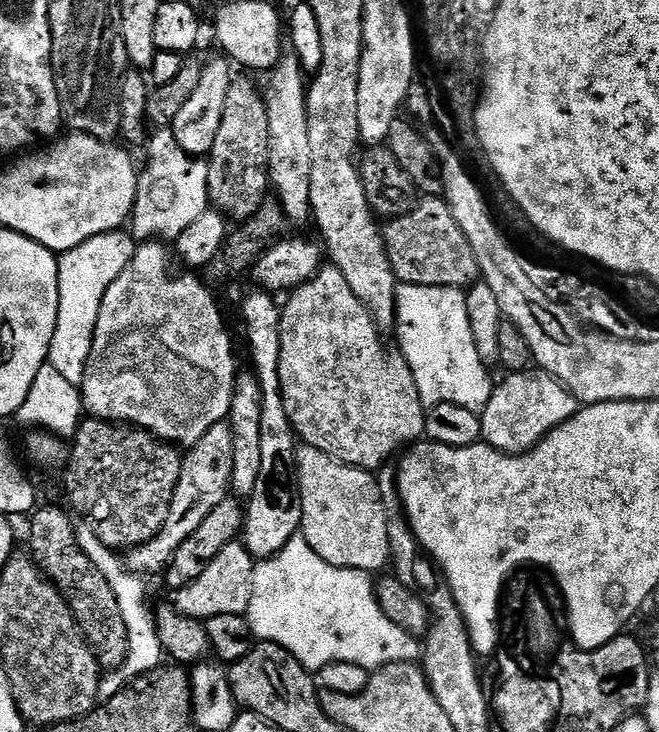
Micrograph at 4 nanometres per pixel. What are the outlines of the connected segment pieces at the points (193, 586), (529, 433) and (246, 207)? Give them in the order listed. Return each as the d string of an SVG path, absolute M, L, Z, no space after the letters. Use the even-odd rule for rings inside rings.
M243 542L230 543L215 556L214 562L210 562L210 566L206 566L206 570L202 570L202 575L194 578L194 582L190 582L190 586L175 589L174 607L183 616L201 622L206 622L218 614L243 616L250 606L250 594L256 566L257 561L253 560Z
M543 370L513 372L495 385L480 417L480 434L483 443L518 456L538 446L562 422L578 411L578 402L557 380Z
M237 75L233 77L230 91L226 94L225 109L222 114L222 123L218 128L218 135L214 140L214 146L211 147L209 152L208 168L207 168L207 194L209 205L224 215L227 219L234 219L237 223L243 223L245 220L249 219L251 216L258 212L259 208L263 205L264 201L267 199L270 190L270 181L268 178L268 162L269 162L269 140L270 140L270 126L269 126L269 115L266 114L266 106L264 102L263 93L261 89L257 89L255 84L250 80L251 77L247 75L240 76Z

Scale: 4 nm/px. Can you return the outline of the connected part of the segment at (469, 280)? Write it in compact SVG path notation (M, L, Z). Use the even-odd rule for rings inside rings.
M443 198L421 199L405 216L387 221L382 231L392 272L401 284L463 289L481 279L474 250L470 250L462 226L454 222L454 214L450 214L448 202Z

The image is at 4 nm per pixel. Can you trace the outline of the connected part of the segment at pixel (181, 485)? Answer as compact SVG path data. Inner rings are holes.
M226 422L210 426L210 430L206 430L206 434L202 434L202 438L198 438L198 442L183 453L182 470L177 486L174 487L173 502L170 503L165 524L153 540L128 549L123 557L128 571L145 578L156 575L159 577L167 572L168 563L174 558L174 554L178 554L178 546L182 546L182 542L186 542L186 538L190 538L190 534L198 530L201 522L216 509L218 502L229 499L233 474L230 426Z

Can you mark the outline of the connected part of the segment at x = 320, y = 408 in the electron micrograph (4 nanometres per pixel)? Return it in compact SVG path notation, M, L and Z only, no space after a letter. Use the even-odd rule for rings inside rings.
M331 266L321 267L316 276L310 278L310 282L306 282L303 286L297 288L295 292L287 297L287 300L288 305L286 303L283 305L280 314L282 318L280 389L282 390L282 398L286 406L286 414L290 418L292 429L296 431L297 437L303 443L330 454L335 460L349 464L351 468L366 468L369 470L379 469L385 462L391 461L388 459L392 455L395 457L401 450L415 445L424 436L424 418L426 415L424 403L418 394L418 382L414 382L414 374L410 370L410 366L403 354L399 350L392 349L391 352L380 341L382 339L380 329L373 322L371 314L366 310L366 306L362 306L362 302L358 302L358 298L354 298L354 290L350 290L350 285L346 282L346 278L342 278L340 271Z

